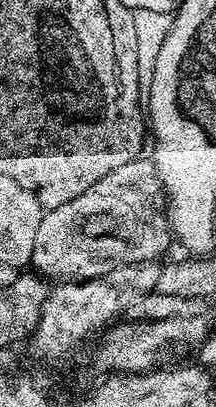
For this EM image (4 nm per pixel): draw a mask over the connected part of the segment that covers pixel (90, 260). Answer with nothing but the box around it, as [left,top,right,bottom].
[30,158,172,282]

